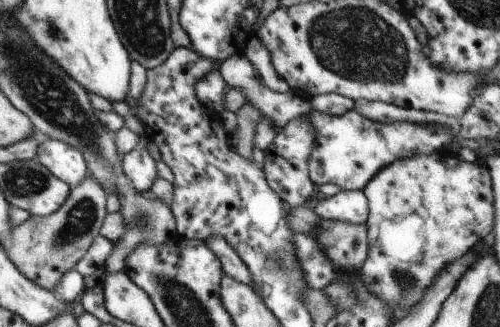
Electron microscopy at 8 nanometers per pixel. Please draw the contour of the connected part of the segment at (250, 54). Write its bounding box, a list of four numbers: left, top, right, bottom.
[244,36,289,94]

